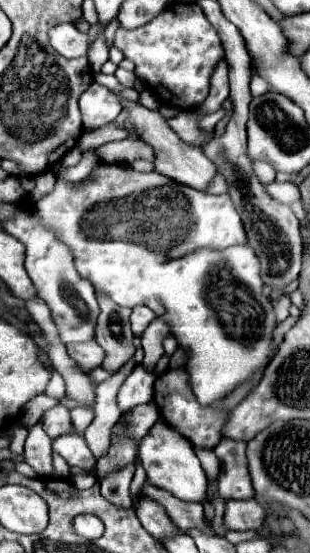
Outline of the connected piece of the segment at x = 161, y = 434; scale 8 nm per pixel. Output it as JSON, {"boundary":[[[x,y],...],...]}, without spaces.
{"boundary":[[[159,419],[151,427],[151,431],[141,439],[139,459],[141,459],[141,465],[147,473],[147,481],[151,485],[169,491],[177,499],[183,499],[183,501],[195,501],[195,503],[207,501],[207,477],[205,477],[205,471],[199,465],[199,459],[193,451],[193,445],[187,443],[187,439],[183,439],[163,419]]]}

